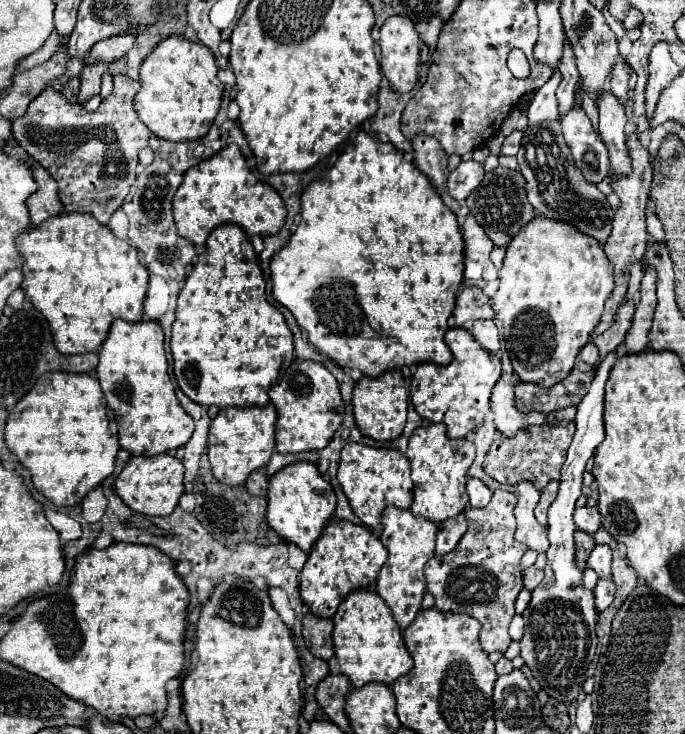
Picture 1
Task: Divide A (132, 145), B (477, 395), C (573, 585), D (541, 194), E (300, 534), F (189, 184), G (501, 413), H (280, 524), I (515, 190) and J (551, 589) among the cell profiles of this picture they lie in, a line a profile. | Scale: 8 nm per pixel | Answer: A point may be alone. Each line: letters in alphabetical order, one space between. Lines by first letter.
A
B
C J
D
E H
F
G
I

